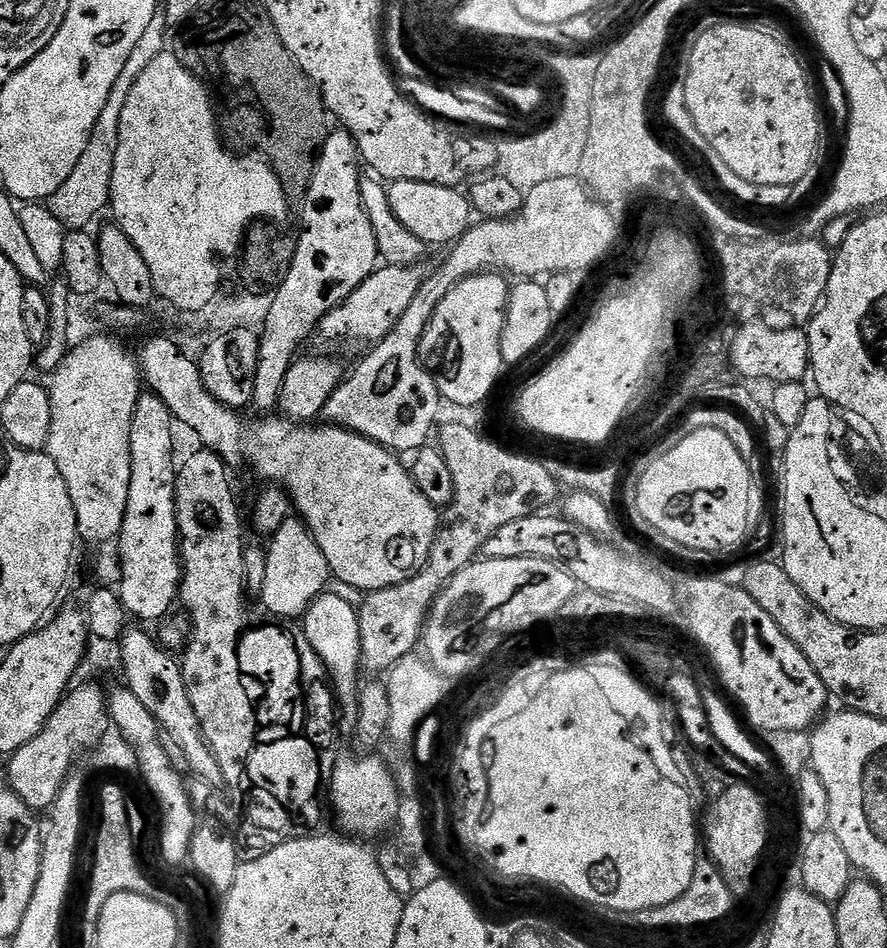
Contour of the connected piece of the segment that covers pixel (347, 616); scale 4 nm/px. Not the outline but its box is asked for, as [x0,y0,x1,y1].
[302,591,362,718]

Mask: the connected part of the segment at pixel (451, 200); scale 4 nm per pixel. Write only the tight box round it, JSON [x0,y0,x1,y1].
[387,180,474,246]

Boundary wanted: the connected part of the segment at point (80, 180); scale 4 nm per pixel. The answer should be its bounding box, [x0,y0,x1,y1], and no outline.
[46,12,170,231]

